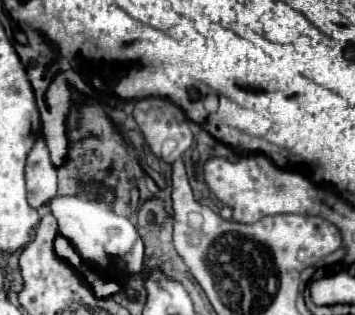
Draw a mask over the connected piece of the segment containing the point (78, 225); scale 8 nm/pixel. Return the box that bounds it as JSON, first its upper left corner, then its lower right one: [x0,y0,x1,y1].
[51,197,143,273]

